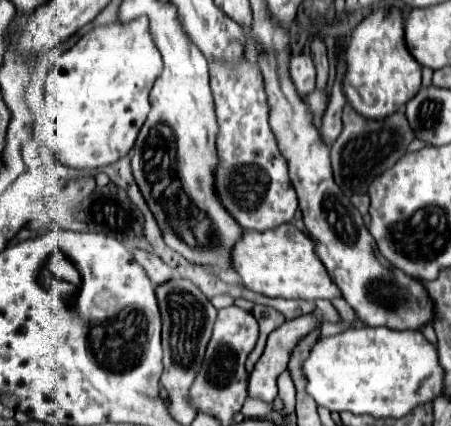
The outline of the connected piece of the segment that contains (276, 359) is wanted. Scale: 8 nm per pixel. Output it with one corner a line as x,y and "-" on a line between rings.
304,315
286,321
268,335
266,349
248,377
248,397
260,399
264,403
274,401
278,395
276,379
286,369
294,345
314,327
318,327
318,319
314,315

